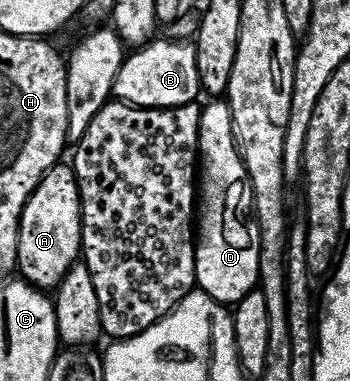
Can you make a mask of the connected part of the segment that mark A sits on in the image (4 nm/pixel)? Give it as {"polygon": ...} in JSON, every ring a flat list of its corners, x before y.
{"polygon":[[68,163,51,165,42,175,38,187,30,195,20,216,20,238,16,248,16,265,23,280,44,291,55,290,71,265,77,264,80,247,80,192,76,186,76,173]]}

